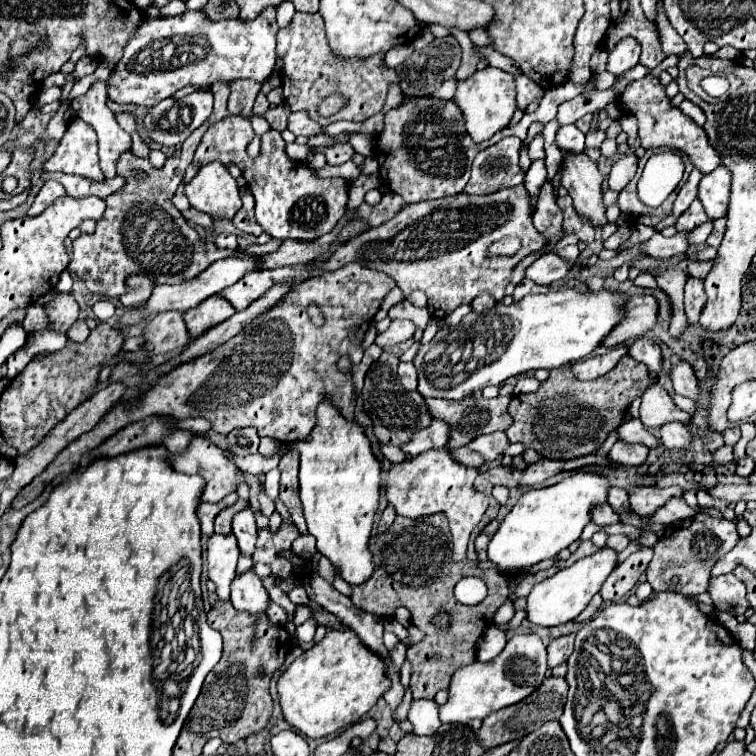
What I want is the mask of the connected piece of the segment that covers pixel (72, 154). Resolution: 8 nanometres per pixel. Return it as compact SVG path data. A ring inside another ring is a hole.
M82 118L70 120L52 158L44 162L44 170L104 180L104 174L98 166L96 134L90 130L90 124L86 124Z

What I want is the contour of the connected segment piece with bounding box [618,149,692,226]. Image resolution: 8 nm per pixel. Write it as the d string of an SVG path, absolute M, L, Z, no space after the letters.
M648 149L645 151L644 156L638 158L638 172L636 172L636 176L634 176L634 178L628 182L628 186L618 194L618 208L620 208L620 212L624 212L624 214L628 214L630 218L634 218L636 222L642 222L642 224L648 224L648 226L656 226L664 216L672 213L671 209L677 193L685 184L690 172L692 172L692 164L690 164L689 157L683 152L676 150L676 153L682 157L685 164L684 174L679 185L663 202L661 208L650 208L650 206L646 206L646 204L642 204L640 198L638 198L638 194L636 194L636 182L638 182L638 178L640 178L640 170L644 168L644 162L647 162L654 151L654 149Z

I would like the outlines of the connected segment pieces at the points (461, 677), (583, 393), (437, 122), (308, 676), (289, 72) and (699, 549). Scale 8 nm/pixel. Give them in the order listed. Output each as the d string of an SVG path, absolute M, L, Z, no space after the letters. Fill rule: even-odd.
M516 634L508 640L506 648L490 662L472 662L458 668L450 680L448 702L440 706L442 722L464 722L474 718L484 720L488 714L516 704L530 696L546 676L546 646L536 634Z
M628 354L622 356L608 374L592 382L578 380L568 366L554 368L536 392L512 398L508 412L512 414L514 424L506 430L506 436L510 442L522 442L526 448L532 448L552 460L592 454L616 428L616 424L622 422L622 416L632 400L642 396L650 382L652 380L644 364L636 362Z
M566 82L564 86L548 90L534 114L524 114L524 118L518 124L502 128L490 140L484 140L480 144L476 144L466 132L464 116L460 108L456 108L454 100L406 96L400 106L384 114L384 128L380 132L380 138L376 138L376 150L378 150L376 158L380 166L378 174L390 186L390 190L394 194L398 192L398 196L402 196L404 202L408 204L428 198L444 198L450 194L458 194L468 184L472 160L480 150L496 144L504 136L518 136L520 140L526 140L528 126L534 120L540 122L554 120L558 104L578 96L580 88L584 88L584 84Z
M350 628L328 630L324 640L314 644L300 658L296 658L292 666L278 680L280 706L286 722L310 738L322 738L322 736L334 734L336 730L342 730L344 726L356 724L388 688L390 688L390 680L386 674L384 658L372 652L362 640L358 640L356 632Z
M296 12L292 22L278 30L278 58L282 60L280 76L284 88L284 102L296 110L308 110L310 118L320 126L330 124L332 120L366 120L382 112L386 92L392 84L400 84L398 74L392 68L384 68L384 56L370 56L368 60L336 60L328 52L328 42L324 36L324 20L320 14L302 14ZM332 94L342 94L348 100L342 110L332 116L320 116L318 104Z
M696 514L694 518L678 520L672 526L666 526L664 534L654 546L654 558L646 570L648 582L656 592L660 592L664 588L670 588L670 578L678 578L676 588L684 596L702 594L708 590L712 566L724 554L728 554L738 540L740 536L736 532L736 524L730 520L720 520L708 514Z

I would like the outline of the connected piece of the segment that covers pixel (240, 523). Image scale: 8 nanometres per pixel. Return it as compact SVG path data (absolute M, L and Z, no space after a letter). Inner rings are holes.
M250 508L238 512L232 520L232 532L234 536L238 538L238 546L240 546L240 552L242 556L246 558L252 558L254 550L256 550L256 522L254 522L254 514Z

